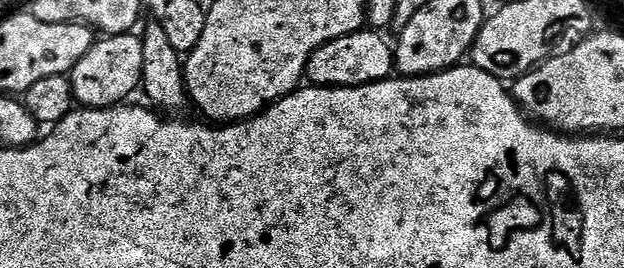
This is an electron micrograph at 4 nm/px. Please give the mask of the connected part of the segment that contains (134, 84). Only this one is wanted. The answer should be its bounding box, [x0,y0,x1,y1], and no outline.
[68,34,144,109]

